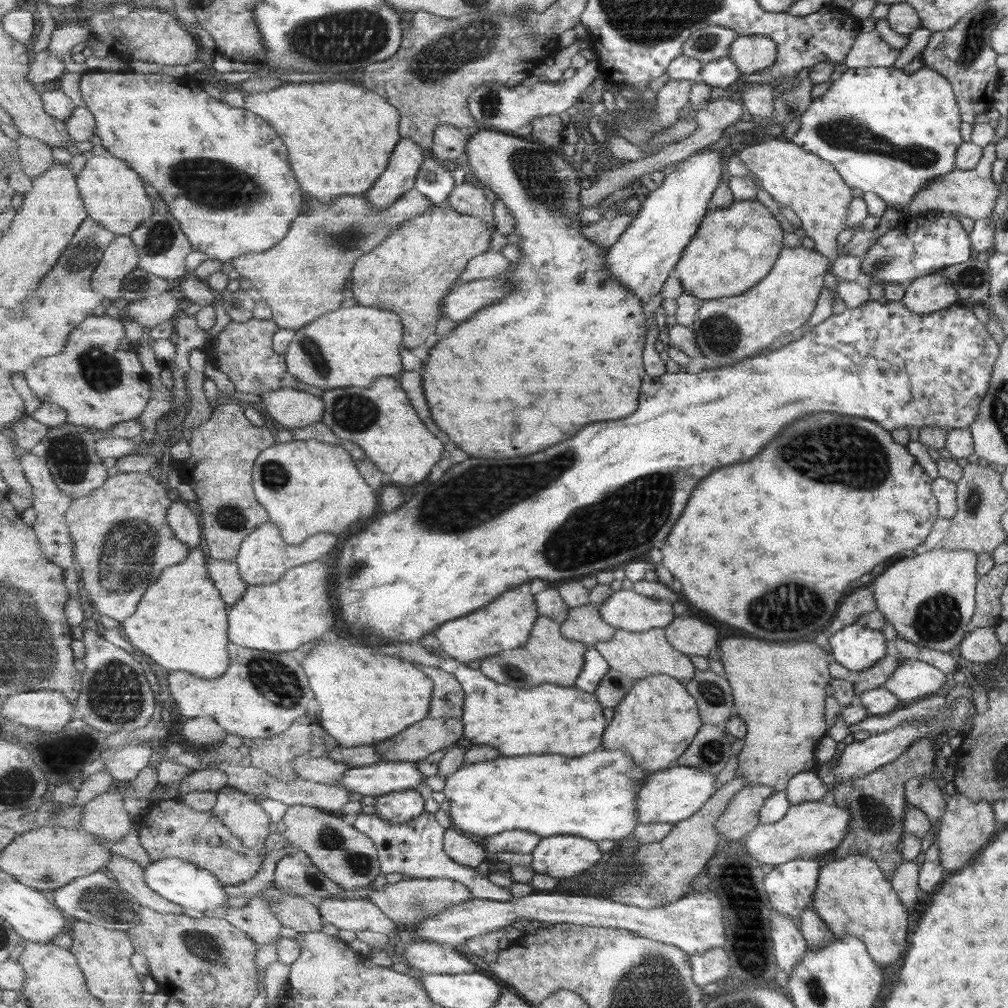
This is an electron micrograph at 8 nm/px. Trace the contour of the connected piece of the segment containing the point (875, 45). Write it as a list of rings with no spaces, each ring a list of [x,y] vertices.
[[[860,30],[847,53],[844,64],[847,68],[891,67],[898,50],[892,49],[874,30],[861,32]]]

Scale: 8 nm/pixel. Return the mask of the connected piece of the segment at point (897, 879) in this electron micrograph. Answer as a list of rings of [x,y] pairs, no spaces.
[[[915,860],[901,862],[889,880],[899,902],[908,913],[917,906],[917,902],[919,902],[922,895],[920,888],[917,886],[918,870],[919,865],[915,863]]]

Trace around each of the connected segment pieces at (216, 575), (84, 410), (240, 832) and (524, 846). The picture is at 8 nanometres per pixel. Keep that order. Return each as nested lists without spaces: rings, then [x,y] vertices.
[[[207,548],[204,549],[204,552],[208,558],[210,576],[229,608],[238,604],[250,588],[250,585],[242,579],[242,574],[238,570],[238,563],[233,559],[215,559],[210,556]]]
[[[109,315],[87,317],[61,354],[39,359],[24,376],[42,403],[59,404],[67,411],[69,423],[102,431],[137,419],[152,397],[152,376],[127,339],[123,319]]]
[[[227,786],[222,788],[217,794],[218,801],[213,812],[222,820],[224,825],[229,827],[229,830],[237,836],[237,838],[243,841],[245,846],[265,853],[266,858],[269,851],[265,848],[265,842],[267,842],[267,836],[269,836],[269,832],[271,832],[269,824],[271,824],[272,821],[267,811],[260,805],[257,799],[235,788],[233,790]]]
[[[510,830],[496,834],[495,836],[484,837],[482,844],[487,852],[499,854],[501,850],[509,852],[520,852],[532,854],[541,842],[542,836],[524,830]]]

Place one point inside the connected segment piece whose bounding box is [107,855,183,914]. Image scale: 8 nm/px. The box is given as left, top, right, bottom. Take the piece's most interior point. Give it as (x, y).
(129, 874)

